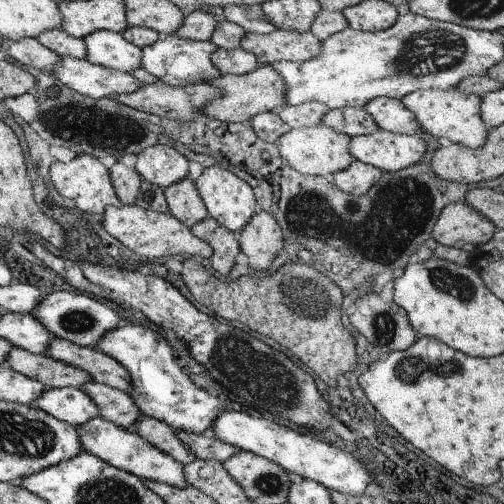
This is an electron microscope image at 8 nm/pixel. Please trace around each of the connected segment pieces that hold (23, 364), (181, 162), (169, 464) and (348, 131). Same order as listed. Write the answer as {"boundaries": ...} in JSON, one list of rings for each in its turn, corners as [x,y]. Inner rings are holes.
{"boundaries":[[[[13,347],[5,359],[12,371],[40,382],[46,389],[80,387],[92,378],[80,368],[63,364],[45,355],[34,355]]],[[[170,146],[146,148],[137,157],[135,170],[139,176],[163,190],[188,177],[188,160]]],[[[99,415],[75,427],[81,448],[83,451],[100,458],[107,464],[124,472],[135,475],[142,480],[162,482],[174,488],[186,488],[190,482],[184,476],[184,464],[176,462],[172,456],[164,454],[162,450],[146,442],[140,434],[136,434],[131,428],[121,428],[111,424]]],[[[362,108],[331,109],[321,120],[321,124],[350,138],[375,134],[380,130],[372,116]]]]}

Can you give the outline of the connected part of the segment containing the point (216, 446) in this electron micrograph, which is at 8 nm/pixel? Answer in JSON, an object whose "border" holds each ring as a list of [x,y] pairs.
{"border":[[[176,431],[176,436],[184,442],[184,446],[194,452],[197,460],[216,460],[224,462],[240,452],[240,448],[218,440],[210,433],[195,434],[192,432]]]}

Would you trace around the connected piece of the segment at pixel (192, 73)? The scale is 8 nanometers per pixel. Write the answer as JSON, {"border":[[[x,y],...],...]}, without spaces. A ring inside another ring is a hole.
{"border":[[[170,34],[164,40],[142,49],[141,68],[158,77],[161,83],[170,87],[184,87],[199,83],[208,83],[213,79],[221,78],[221,73],[214,67],[211,57],[219,50],[211,41],[194,41]]]}

